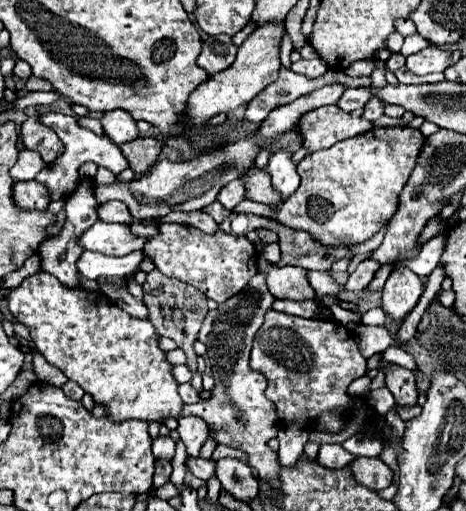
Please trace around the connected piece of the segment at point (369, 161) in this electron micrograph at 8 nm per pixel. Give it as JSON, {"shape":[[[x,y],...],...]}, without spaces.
{"shape":[[[373,127],[371,131],[345,139],[329,149],[313,151],[299,163],[301,183],[283,205],[271,209],[243,199],[233,213],[273,217],[291,229],[311,233],[323,245],[357,245],[373,237],[397,211],[399,193],[415,169],[425,137],[411,127]]]}

